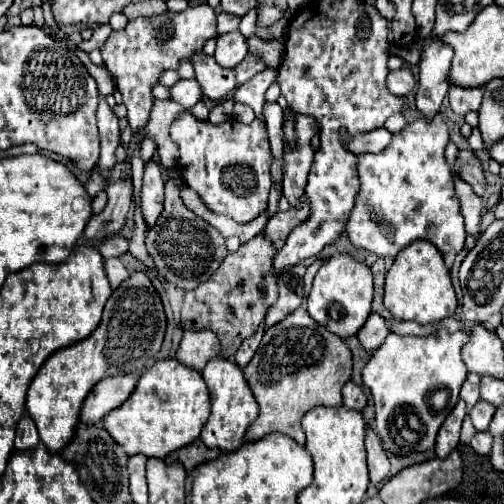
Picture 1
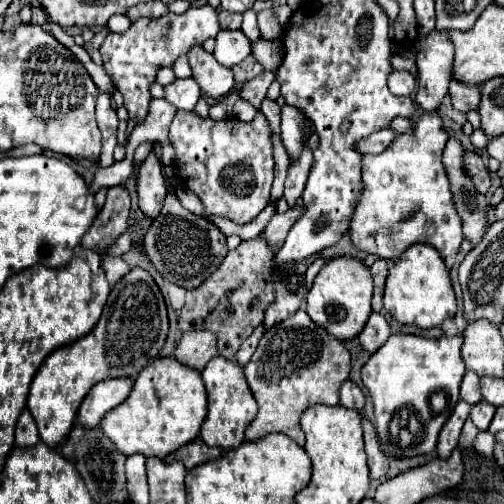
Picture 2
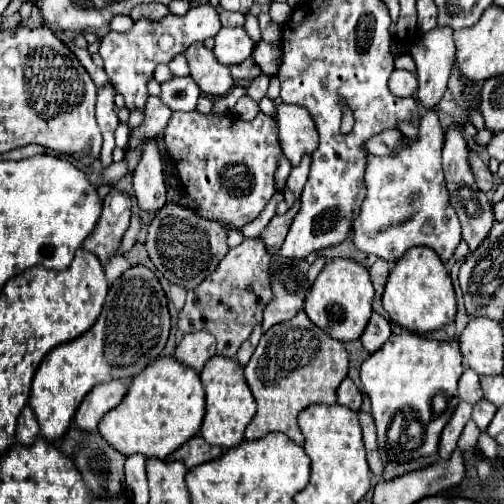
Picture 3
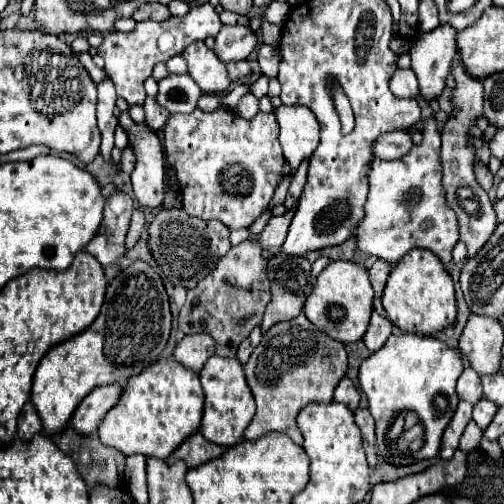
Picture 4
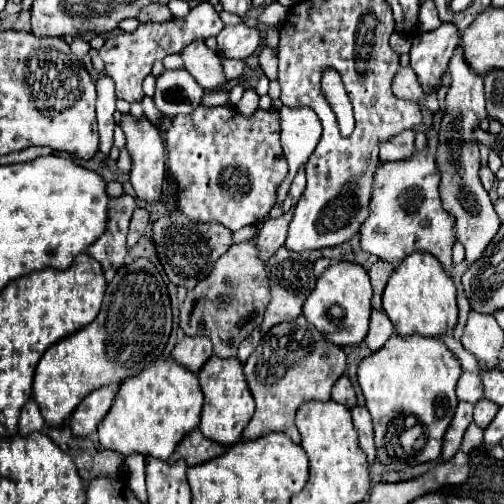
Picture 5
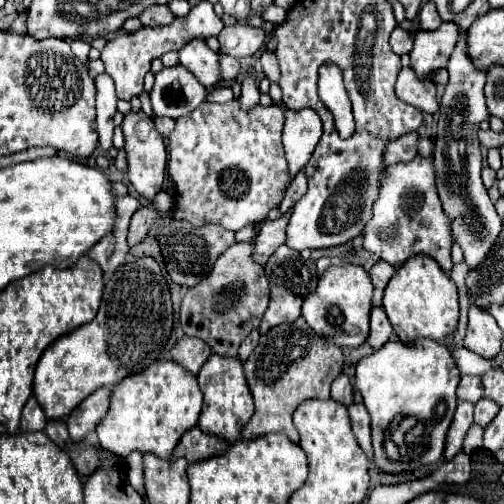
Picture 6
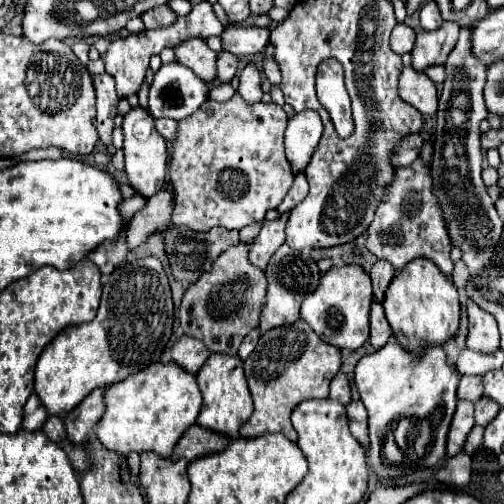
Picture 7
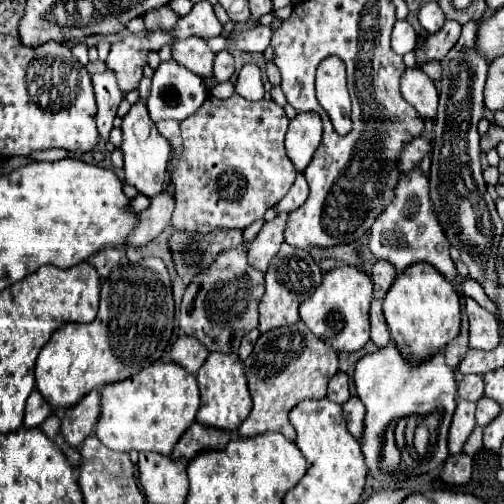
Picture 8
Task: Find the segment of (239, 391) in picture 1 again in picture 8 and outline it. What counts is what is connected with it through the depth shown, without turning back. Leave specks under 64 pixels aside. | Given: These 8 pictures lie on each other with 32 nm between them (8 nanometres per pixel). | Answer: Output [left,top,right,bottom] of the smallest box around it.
[196,352,252,432]

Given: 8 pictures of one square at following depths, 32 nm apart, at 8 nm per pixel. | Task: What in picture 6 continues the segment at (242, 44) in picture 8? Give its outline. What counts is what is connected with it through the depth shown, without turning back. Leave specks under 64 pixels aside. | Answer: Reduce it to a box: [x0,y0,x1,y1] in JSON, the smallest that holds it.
[218,24,266,58]

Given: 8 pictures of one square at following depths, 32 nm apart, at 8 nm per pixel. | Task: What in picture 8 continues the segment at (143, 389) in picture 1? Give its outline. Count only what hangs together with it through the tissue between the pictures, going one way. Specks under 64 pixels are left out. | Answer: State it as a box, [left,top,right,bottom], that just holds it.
[94,362,200,456]

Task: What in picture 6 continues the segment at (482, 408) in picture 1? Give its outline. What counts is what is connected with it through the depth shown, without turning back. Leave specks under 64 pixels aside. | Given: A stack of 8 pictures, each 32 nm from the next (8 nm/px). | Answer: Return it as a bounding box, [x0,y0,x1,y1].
[474,398,500,428]

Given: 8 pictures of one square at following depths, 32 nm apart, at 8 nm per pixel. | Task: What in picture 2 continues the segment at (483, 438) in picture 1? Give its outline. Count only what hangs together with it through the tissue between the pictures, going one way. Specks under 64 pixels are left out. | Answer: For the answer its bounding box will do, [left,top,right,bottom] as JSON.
[474,432,496,457]

